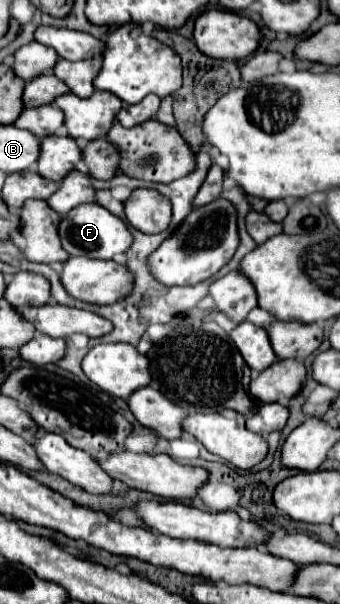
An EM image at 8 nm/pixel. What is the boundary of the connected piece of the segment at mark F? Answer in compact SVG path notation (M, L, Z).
M83 203L71 209L67 215L61 217L57 231L59 231L61 245L69 255L83 255L91 259L111 259L117 253L125 253L127 247L131 245L131 233L127 225L97 203Z

